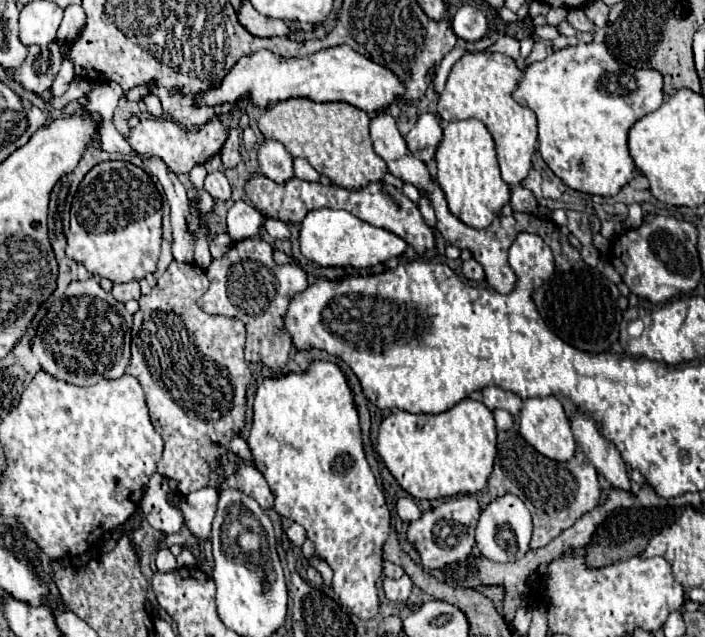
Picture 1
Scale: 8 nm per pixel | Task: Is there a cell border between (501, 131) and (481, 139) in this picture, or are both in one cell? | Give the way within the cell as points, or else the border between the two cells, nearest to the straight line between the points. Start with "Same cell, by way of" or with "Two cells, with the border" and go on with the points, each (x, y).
Two cells, with the border (443, 122), (456, 122), (469, 118), (476, 118), (483, 122), (493, 137), (501, 176), (512, 187)

